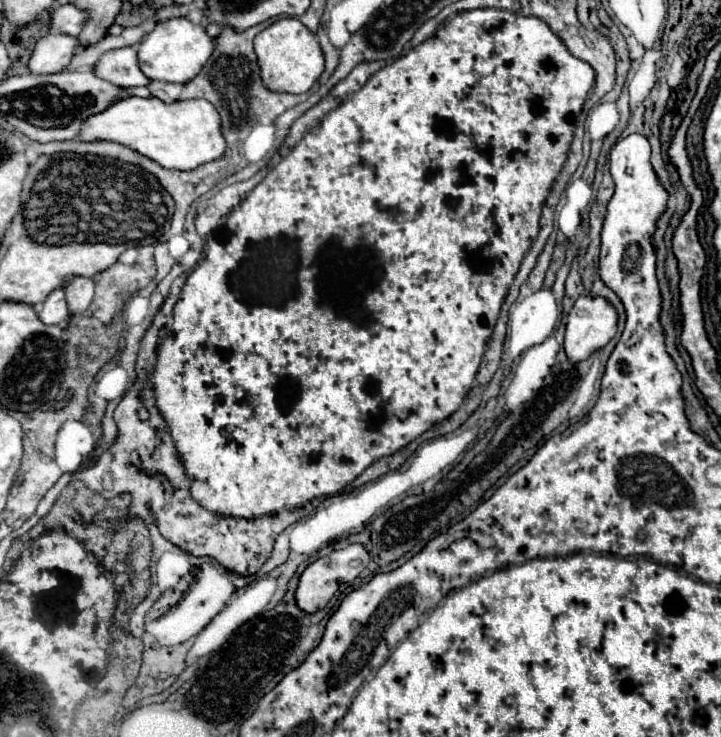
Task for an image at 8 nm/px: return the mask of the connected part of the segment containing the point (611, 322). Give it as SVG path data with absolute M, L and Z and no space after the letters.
M581 294L567 316L567 330L565 330L567 358L571 362L581 362L593 352L601 350L617 334L617 320L619 320L617 310L609 300L593 294Z

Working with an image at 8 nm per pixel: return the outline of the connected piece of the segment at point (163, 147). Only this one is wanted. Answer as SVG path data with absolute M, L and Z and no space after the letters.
M127 96L115 102L101 114L85 120L79 140L111 140L129 146L143 156L159 162L163 168L195 170L207 162L215 162L225 156L225 138L221 134L221 116L217 108L203 100L179 100L165 104L159 98L135 98Z

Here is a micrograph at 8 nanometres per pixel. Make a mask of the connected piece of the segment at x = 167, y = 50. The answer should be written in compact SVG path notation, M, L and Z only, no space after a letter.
M171 18L157 22L157 26L143 38L137 46L139 52L139 66L151 80L165 80L165 82L189 82L195 78L209 56L215 50L215 38L211 38L205 26L195 24L187 18Z

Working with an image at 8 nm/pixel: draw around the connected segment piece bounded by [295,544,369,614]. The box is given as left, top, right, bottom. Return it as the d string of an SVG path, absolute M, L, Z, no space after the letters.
M347 544L341 550L333 550L329 556L317 558L309 568L305 568L305 572L301 574L299 580L299 588L297 588L297 606L303 612L317 612L321 610L331 598L333 594L339 590L339 582L351 582L355 580L369 564L369 552L365 550L363 544Z

